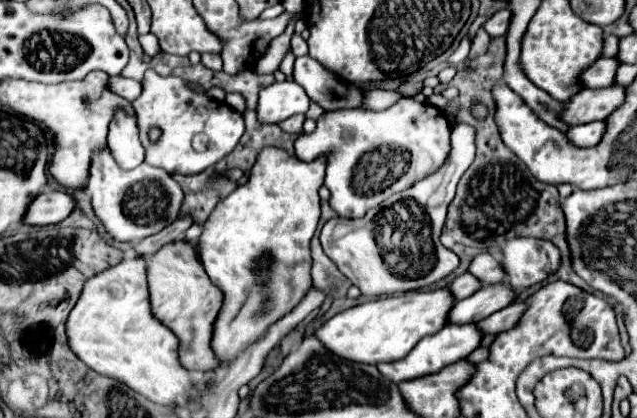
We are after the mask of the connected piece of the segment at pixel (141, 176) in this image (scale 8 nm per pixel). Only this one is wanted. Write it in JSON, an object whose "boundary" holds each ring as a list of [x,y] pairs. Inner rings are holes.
{"boundary":[[[109,148],[97,150],[91,156],[91,168],[87,178],[87,194],[91,196],[93,210],[103,222],[105,230],[121,242],[137,244],[141,238],[153,236],[169,222],[177,220],[183,194],[179,184],[163,168],[141,164],[131,172],[125,172],[113,160]]]}

